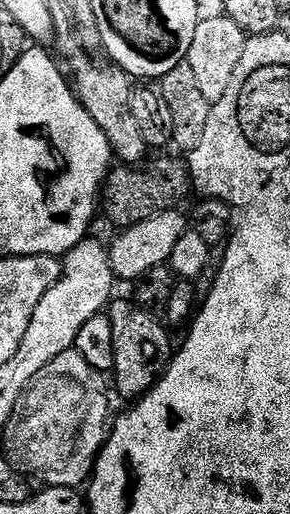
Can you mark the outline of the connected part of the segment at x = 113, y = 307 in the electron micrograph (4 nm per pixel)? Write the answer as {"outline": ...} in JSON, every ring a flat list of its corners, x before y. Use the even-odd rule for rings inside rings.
{"outline":[[134,300,130,302,111,301,108,313,114,341,112,382,113,385,114,382,118,385,118,390,124,397,133,399,152,389,158,383,159,378,166,373,172,357,169,334,171,331,161,321,158,323,154,319,157,317,151,311,143,310]]}

